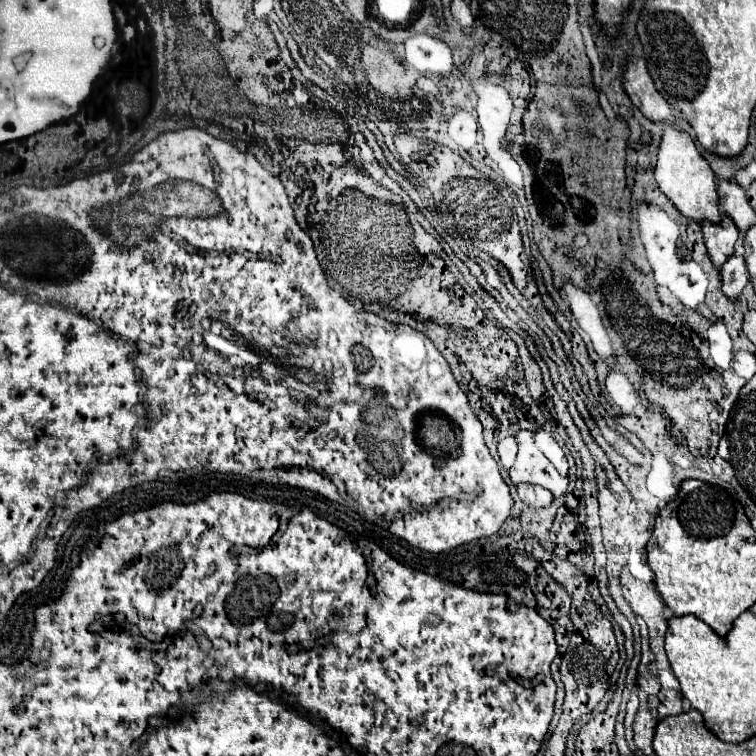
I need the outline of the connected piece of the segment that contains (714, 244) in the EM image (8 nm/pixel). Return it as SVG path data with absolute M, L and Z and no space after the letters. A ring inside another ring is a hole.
M725 217L719 225L705 221L701 225L701 229L703 229L703 239L705 239L709 259L721 271L725 259L729 259L729 255L733 255L733 245L739 239L739 231L729 217Z

